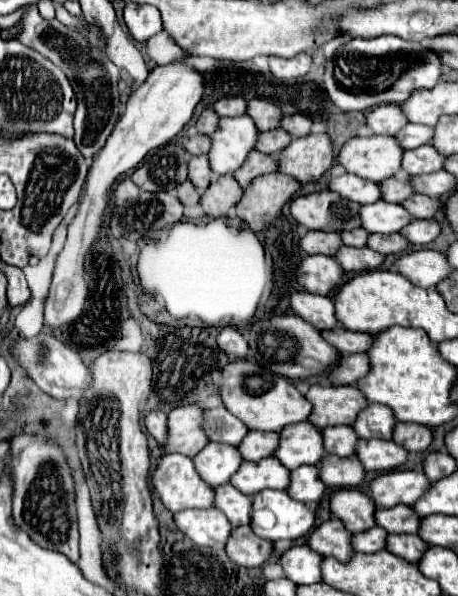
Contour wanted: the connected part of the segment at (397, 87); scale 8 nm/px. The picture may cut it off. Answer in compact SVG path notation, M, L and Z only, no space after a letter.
M394 35L352 39L340 45L326 63L324 87L342 111L368 111L382 103L404 103L416 89L432 89L442 77L442 61L432 49L432 39L404 41Z

